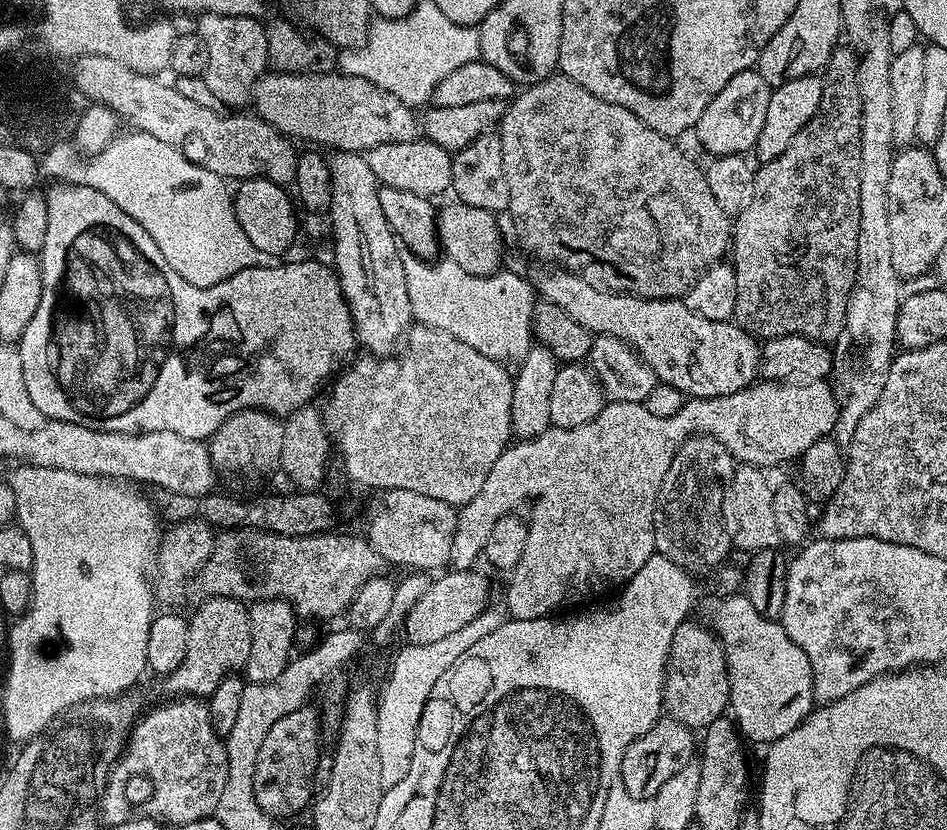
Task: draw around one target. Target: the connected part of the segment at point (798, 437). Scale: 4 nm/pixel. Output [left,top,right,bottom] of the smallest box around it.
[448,380,837,620]

